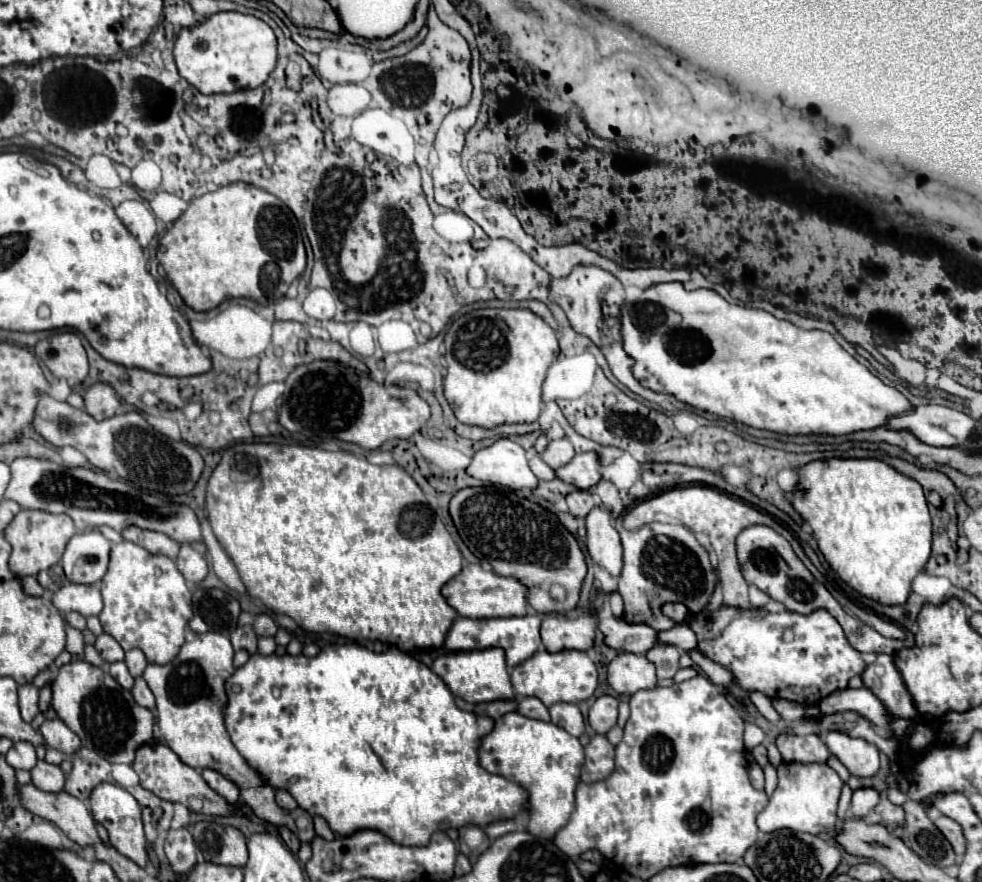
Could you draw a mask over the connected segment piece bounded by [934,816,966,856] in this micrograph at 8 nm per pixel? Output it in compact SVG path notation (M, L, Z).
M940 816L934 824L946 836L946 840L952 844L956 856L962 856L964 850L966 850L966 838L964 838L964 832L962 832L960 824L954 822L952 818L946 818L946 816Z

